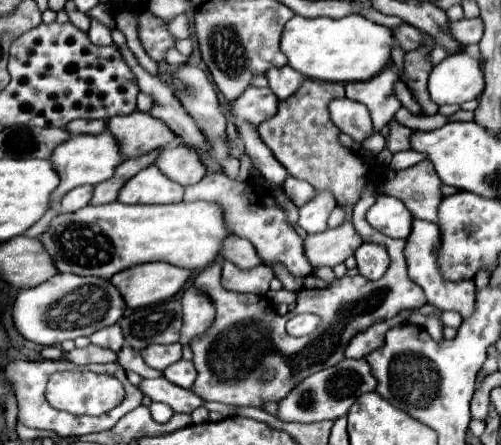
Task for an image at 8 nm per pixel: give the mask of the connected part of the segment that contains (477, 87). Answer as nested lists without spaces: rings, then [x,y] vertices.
[[[468,53],[448,55],[444,61],[432,67],[428,77],[428,93],[436,105],[462,105],[482,91],[484,73],[480,71],[478,59],[470,57]]]

